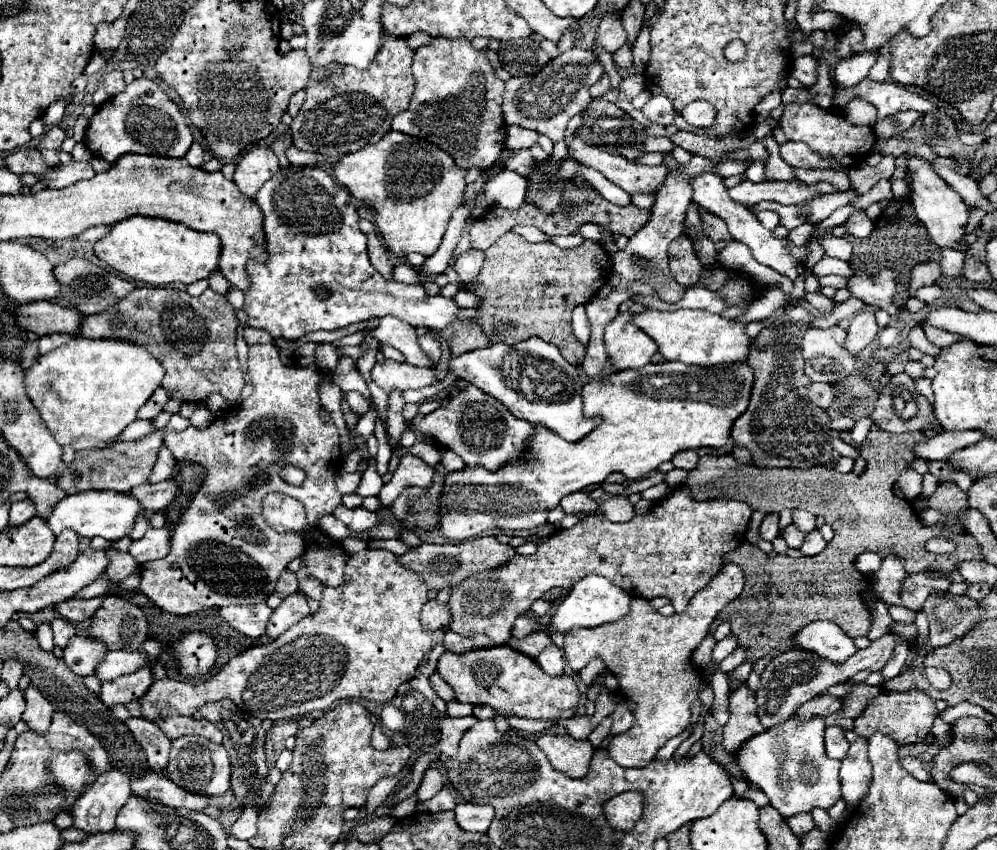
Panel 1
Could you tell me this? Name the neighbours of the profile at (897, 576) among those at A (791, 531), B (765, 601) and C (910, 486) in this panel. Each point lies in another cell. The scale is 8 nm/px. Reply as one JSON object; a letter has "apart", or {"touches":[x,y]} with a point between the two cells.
{"A":"apart","B":{"touches":[899,559]},"C":"apart"}

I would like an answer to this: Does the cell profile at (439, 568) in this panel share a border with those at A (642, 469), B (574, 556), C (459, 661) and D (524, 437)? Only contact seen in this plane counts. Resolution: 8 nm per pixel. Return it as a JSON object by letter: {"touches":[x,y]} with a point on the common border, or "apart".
{"A":{"touches":[465,539]},"B":{"touches":[482,570]},"C":"apart","D":"apart"}

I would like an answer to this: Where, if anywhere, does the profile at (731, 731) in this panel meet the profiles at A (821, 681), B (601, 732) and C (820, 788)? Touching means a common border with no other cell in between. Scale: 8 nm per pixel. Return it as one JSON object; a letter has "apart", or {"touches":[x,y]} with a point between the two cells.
{"A":{"touches":[756,713]},"B":"apart","C":{"touches":[744,743]}}

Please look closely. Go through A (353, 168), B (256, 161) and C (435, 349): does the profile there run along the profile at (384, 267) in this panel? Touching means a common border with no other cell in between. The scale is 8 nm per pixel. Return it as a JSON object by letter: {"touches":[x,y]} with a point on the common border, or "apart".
{"A":{"touches":[382,239]},"B":"apart","C":"apart"}

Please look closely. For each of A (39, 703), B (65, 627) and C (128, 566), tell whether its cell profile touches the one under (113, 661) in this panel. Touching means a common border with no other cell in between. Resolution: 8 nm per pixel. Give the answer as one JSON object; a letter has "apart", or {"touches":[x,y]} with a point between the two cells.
{"A":"apart","B":"apart","C":"apart"}

